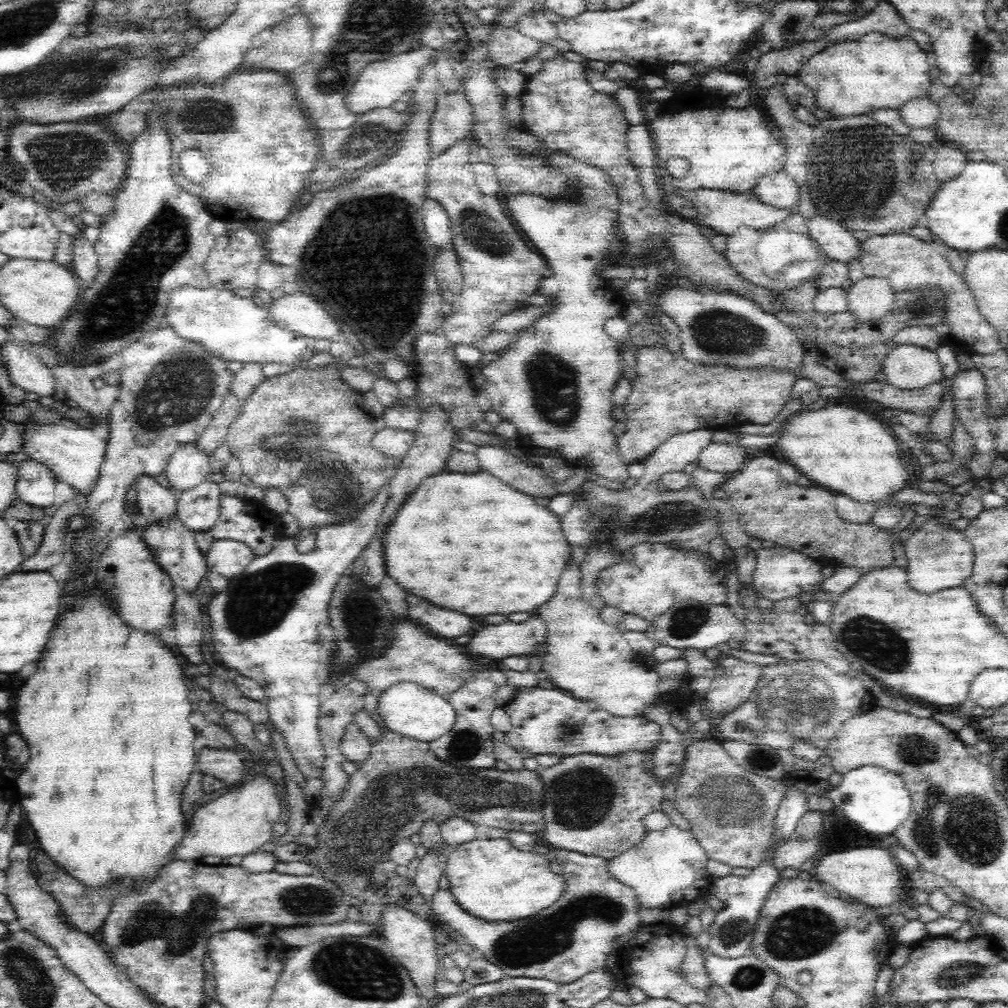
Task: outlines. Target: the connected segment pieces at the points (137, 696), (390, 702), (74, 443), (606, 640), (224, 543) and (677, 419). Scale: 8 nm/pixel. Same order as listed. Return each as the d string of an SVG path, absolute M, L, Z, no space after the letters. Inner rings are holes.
M98 582L84 584L78 592L78 600L72 608L64 608L58 616L58 624L52 630L52 636L46 644L46 650L38 662L36 672L20 682L20 688L14 690L14 716L13 729L15 729L26 741L29 750L29 760L24 770L17 778L14 778L15 790L18 793L18 802L26 812L26 822L33 828L36 836L36 845L42 844L42 849L48 852L56 865L64 869L68 875L80 881L88 887L107 887L110 882L126 880L130 878L133 888L136 885L145 885L155 879L164 865L172 861L171 854L174 846L180 844L186 830L184 817L181 811L184 788L188 784L192 771L196 768L197 752L194 751L194 738L196 731L192 723L188 721L193 713L190 701L188 701L188 687L185 686L185 674L177 654L165 646L158 633L144 634L138 630L128 628L120 614L112 610L112 600L108 600L106 592L98 588Z
M399 682L393 684L378 696L378 708L376 709L382 720L384 728L396 734L431 743L438 740L445 732L450 730L455 722L456 713L449 699L434 693L430 689L420 687L411 682Z
M32 420L25 421L23 428L23 452L30 459L48 465L56 480L70 484L80 492L88 492L90 484L101 475L105 461L107 442L110 438L110 424L101 424L95 428L81 428L77 425L50 425Z
M568 562L552 600L538 610L546 623L546 654L541 670L548 673L558 689L574 698L595 702L614 716L643 716L644 709L655 700L660 677L654 668L640 666L628 645L622 628L606 623L599 610L582 598L582 574L576 563Z
M215 540L205 561L208 570L230 580L240 576L256 557L254 551L246 544L236 540Z
M802 343L803 363L799 373L774 367L738 368L728 365L696 364L682 353L672 355L666 347L638 347L636 377L625 412L625 433L616 440L616 447L626 464L642 461L660 444L680 433L706 429L720 431L724 426L745 422L770 424L790 399L796 378L813 380L818 387L856 388L852 380L820 363L817 343Z

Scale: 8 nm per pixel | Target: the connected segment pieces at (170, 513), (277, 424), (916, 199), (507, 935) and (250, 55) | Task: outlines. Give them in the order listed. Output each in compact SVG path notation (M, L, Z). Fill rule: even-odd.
M142 474L133 482L137 491L138 511L150 524L164 523L177 516L177 494L162 487L154 476Z
M332 365L331 367L324 367L323 369L294 369L289 368L284 375L273 376L272 378L264 378L262 382L256 387L256 390L244 400L241 413L236 417L236 420L230 425L225 440L225 450L232 454L232 456L238 458L242 469L242 474L246 474L249 477L251 483L262 489L268 487L278 488L278 490L284 493L284 497L289 504L289 512L299 521L300 530L304 528L310 531L311 534L316 534L316 530L328 526L328 524L338 524L342 520L352 520L356 513L360 512L364 508L365 504L368 504L379 491L379 488L388 483L389 480L396 474L397 468L401 464L401 459L395 459L378 452L371 443L372 437L376 432L382 430L384 426L384 420L380 417L375 417L364 406L364 393L362 391L356 391L352 389L346 380L340 375L341 368ZM304 450L304 458L298 460L294 458L294 452L302 452Z
M884 124L828 131L822 138L814 138L808 153L806 185L816 208L815 214L836 221L851 232L864 230L872 235L908 233L922 220L930 201L941 188L933 168L935 156L936 149L932 145L916 143L910 135L898 135Z
M556 850L557 862L562 866L562 876L566 881L563 895L552 906L528 918L508 922L488 922L476 918L462 910L449 889L438 889L431 900L433 914L438 914L442 924L459 932L461 940L471 946L474 955L482 956L504 971L506 977L526 977L546 979L556 984L570 984L581 976L606 966L609 954L622 949L617 940L627 932L640 926L639 902L633 887L616 880L608 870L607 860L600 856L586 856L574 851Z
M299 11L282 23L272 26L271 40L261 48L250 48L243 59L240 70L259 71L272 70L284 75L290 75L302 64L305 64L312 54L312 28L308 17Z

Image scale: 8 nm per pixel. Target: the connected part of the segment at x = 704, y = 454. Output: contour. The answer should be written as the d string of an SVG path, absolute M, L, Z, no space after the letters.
M710 443L699 452L694 466L700 466L712 472L724 472L734 475L748 462L744 447L732 443Z

